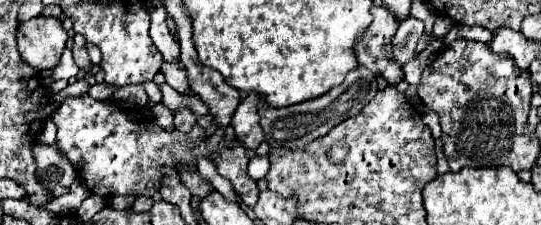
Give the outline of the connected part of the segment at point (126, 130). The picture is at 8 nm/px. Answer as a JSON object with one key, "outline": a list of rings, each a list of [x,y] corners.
{"outline":[[[90,94],[66,98],[52,120],[58,126],[56,144],[60,152],[72,162],[86,188],[102,198],[152,198],[160,188],[160,170],[164,166],[176,166],[178,162],[196,166],[196,154],[210,154],[208,140],[202,136],[204,130],[198,124],[190,134],[168,132],[150,120],[134,122],[118,102],[100,102]]]}

